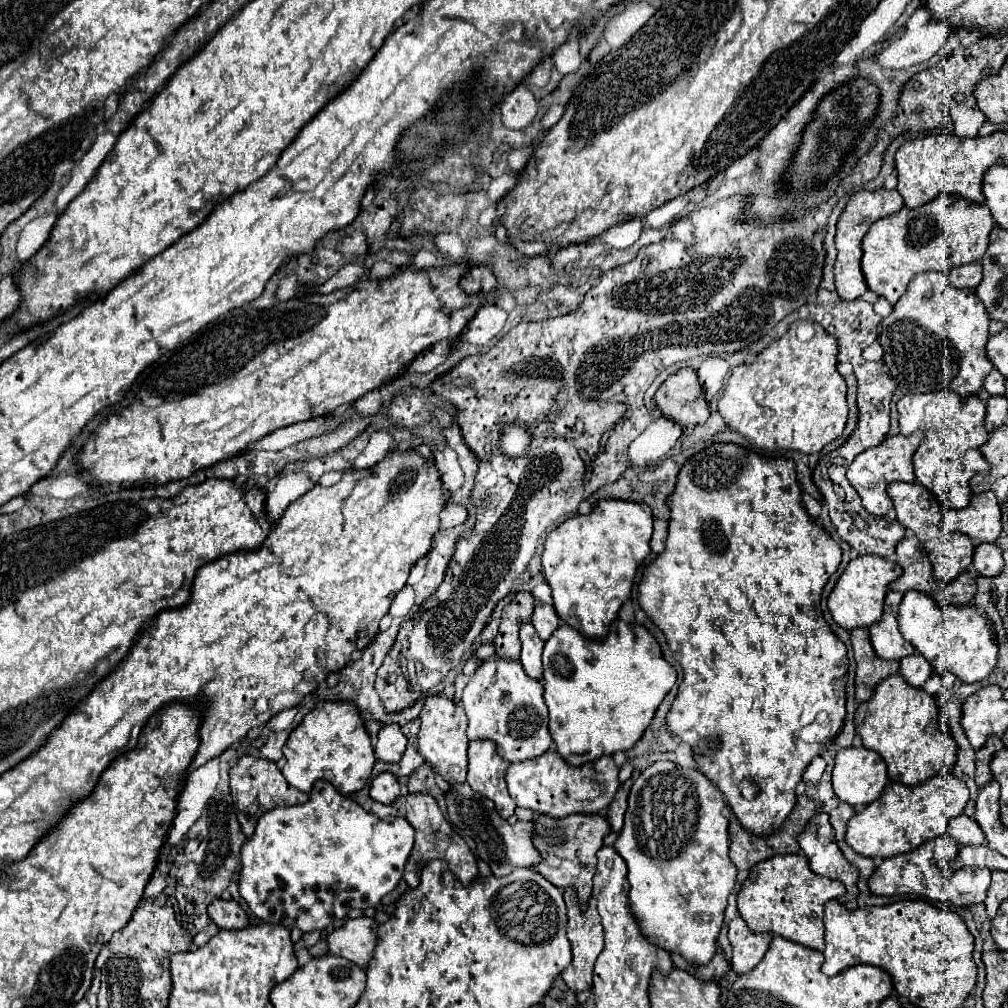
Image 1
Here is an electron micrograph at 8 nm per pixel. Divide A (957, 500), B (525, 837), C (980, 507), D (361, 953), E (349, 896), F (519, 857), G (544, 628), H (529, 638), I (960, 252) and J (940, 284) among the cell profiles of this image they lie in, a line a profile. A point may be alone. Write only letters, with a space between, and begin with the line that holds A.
A
B F
C
D
E
G
H
I
J

